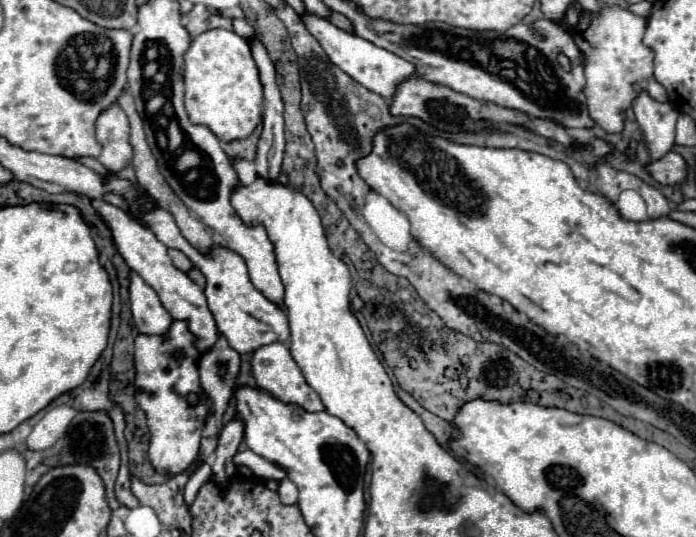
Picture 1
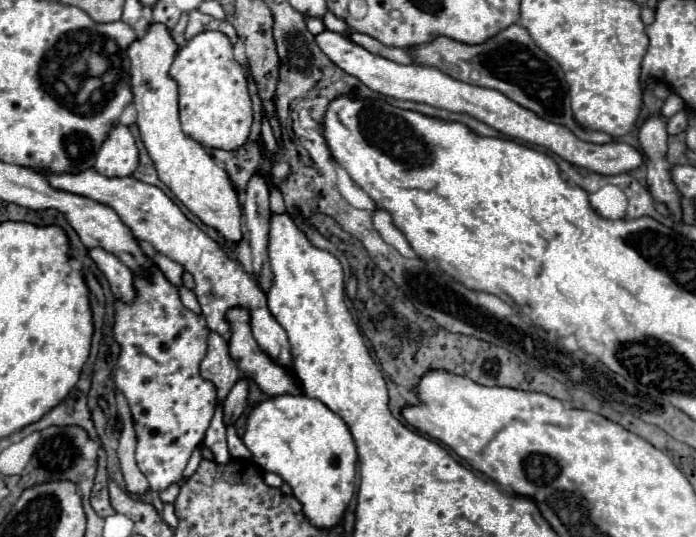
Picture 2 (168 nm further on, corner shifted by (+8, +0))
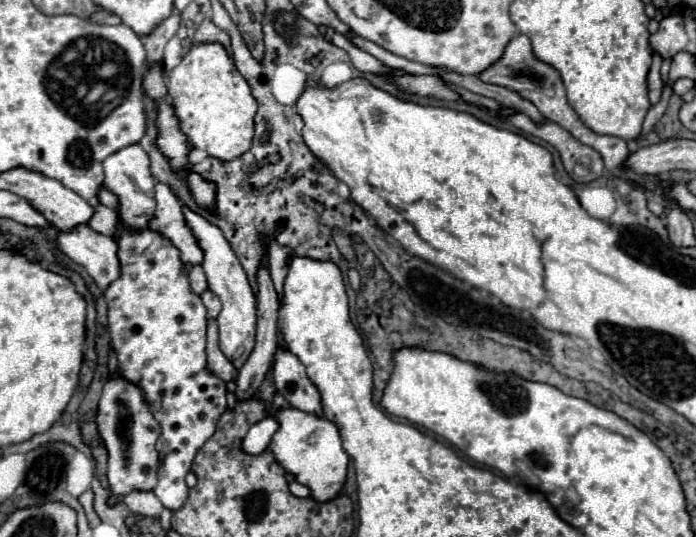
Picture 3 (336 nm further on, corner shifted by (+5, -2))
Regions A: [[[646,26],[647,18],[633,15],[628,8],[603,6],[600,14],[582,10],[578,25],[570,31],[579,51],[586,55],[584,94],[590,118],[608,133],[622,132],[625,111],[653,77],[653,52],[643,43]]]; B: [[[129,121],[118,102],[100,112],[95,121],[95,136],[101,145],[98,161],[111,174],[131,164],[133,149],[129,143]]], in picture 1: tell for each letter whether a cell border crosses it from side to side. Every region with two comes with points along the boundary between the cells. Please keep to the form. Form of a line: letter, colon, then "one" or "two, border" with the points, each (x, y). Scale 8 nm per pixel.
A: one
B: one

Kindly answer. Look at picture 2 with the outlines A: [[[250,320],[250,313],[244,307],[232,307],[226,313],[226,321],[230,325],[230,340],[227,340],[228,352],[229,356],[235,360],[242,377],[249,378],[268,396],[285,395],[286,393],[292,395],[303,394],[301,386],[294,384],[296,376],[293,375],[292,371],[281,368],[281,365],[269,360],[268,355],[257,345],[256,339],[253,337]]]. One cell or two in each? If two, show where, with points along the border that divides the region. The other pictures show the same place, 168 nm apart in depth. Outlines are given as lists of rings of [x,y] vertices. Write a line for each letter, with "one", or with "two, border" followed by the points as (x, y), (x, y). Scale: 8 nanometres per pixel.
A: one

